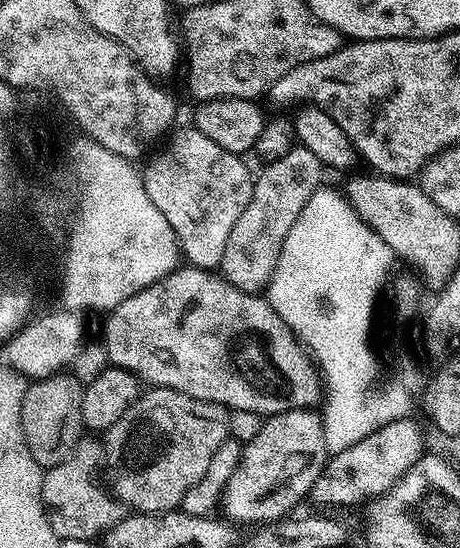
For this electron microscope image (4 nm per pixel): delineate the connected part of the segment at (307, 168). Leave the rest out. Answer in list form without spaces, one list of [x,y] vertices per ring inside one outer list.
[[[294,146],[284,157],[262,165],[263,173],[254,177],[252,198],[237,222],[233,223],[218,271],[230,284],[258,284],[262,289],[271,281],[281,258],[282,244],[305,204],[324,183],[323,163],[310,150]]]

